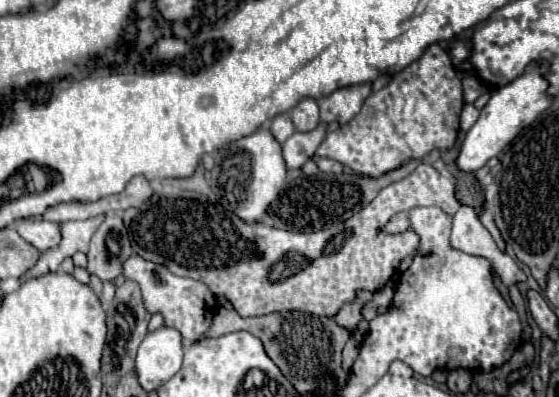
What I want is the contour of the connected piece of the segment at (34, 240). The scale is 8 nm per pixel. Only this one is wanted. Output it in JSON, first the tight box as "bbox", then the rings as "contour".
{"bbox":[16,219,60,251],"contour":[[[28,219],[16,225],[22,239],[32,243],[40,251],[48,251],[60,243],[60,223],[44,221],[44,219]]]}

